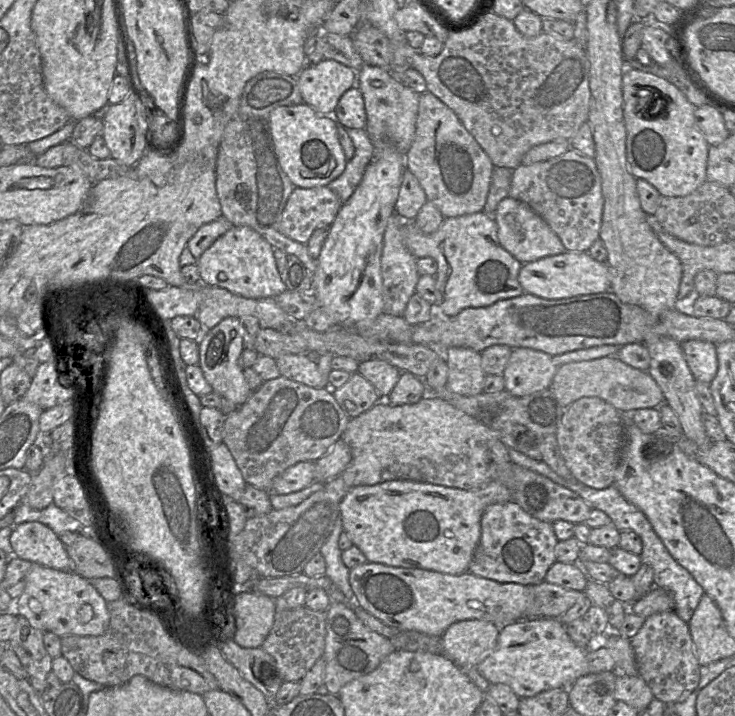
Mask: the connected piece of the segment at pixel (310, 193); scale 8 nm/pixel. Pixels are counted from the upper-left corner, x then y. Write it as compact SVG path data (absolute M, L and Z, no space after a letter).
M327 185L294 187L282 212L279 231L294 241L306 244L315 229L331 225L341 205Z

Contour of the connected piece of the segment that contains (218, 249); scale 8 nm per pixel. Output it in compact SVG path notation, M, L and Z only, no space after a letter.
M233 225L217 238L214 243L197 259L201 283L224 288L231 293L246 298L275 298L287 290L277 269L273 247L260 234L248 226Z

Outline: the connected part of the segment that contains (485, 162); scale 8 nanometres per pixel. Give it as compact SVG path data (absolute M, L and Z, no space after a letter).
M429 91L420 93L414 139L406 153L406 169L418 180L426 199L432 202L444 218L473 214L484 210L494 165L457 115Z

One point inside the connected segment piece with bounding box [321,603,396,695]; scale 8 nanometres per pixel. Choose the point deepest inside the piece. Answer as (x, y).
(352, 650)

